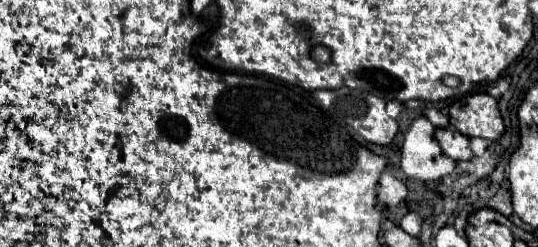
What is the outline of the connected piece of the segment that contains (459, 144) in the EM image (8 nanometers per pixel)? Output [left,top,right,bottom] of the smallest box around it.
[436,128,474,160]

